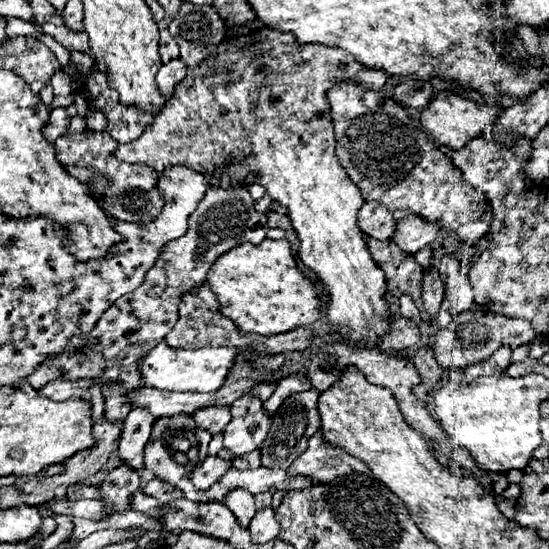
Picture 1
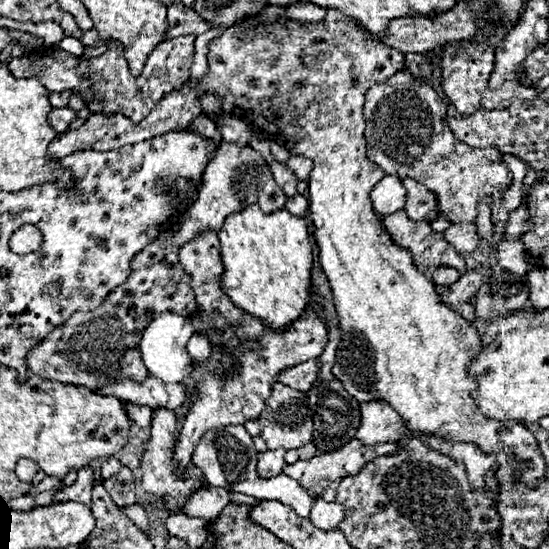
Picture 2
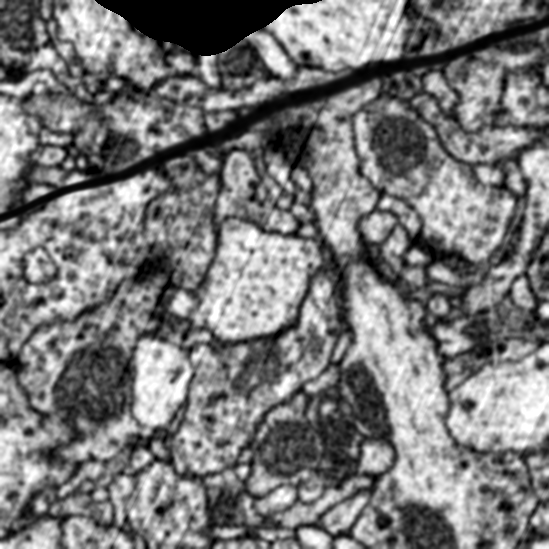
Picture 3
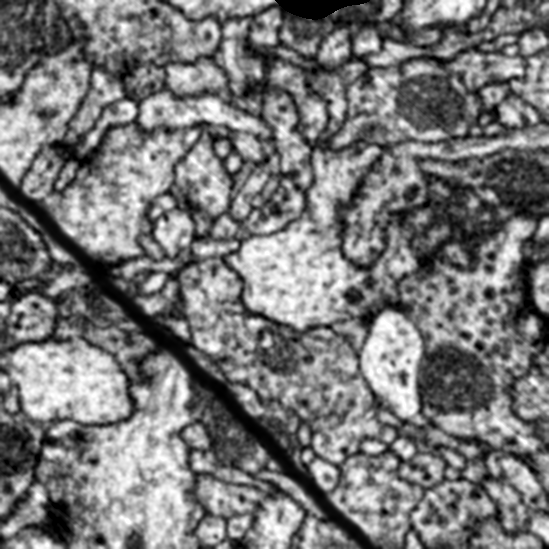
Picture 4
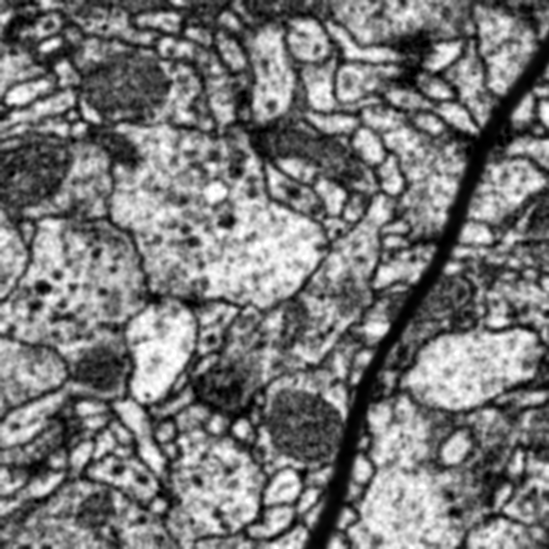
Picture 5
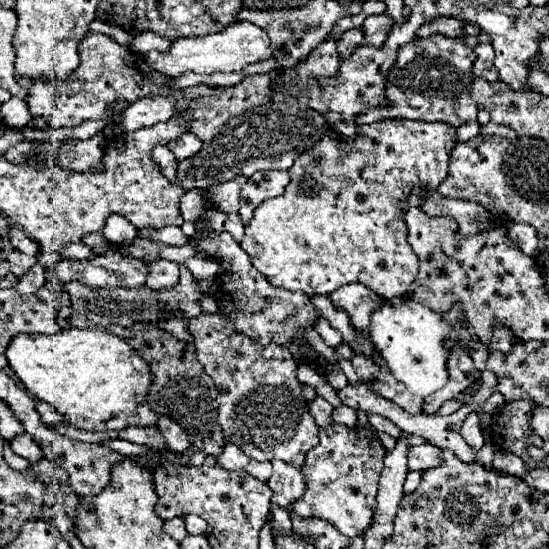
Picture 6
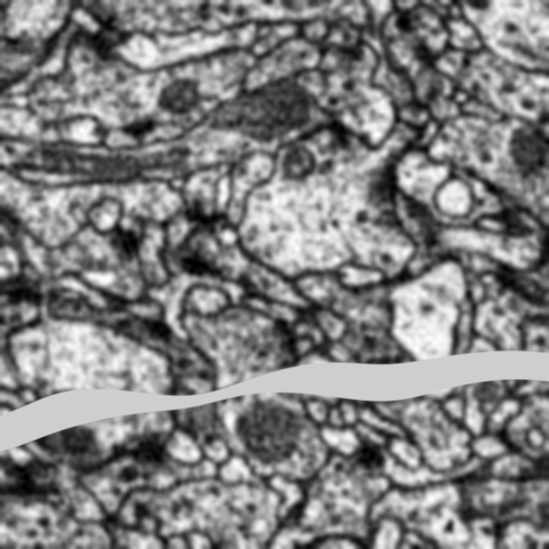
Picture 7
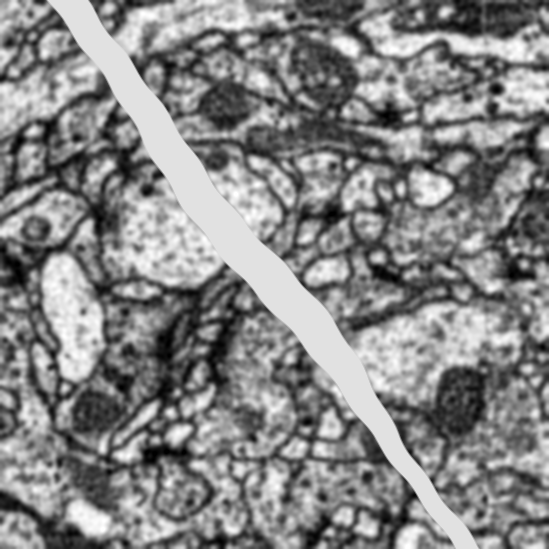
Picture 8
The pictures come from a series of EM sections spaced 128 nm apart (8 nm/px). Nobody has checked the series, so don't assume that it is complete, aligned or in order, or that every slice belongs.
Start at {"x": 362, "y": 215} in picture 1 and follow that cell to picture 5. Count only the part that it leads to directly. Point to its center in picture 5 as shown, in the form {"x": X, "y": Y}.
{"x": 298, "y": 333}

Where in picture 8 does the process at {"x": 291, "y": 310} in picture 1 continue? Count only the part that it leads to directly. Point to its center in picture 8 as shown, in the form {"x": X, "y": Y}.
{"x": 167, "y": 222}

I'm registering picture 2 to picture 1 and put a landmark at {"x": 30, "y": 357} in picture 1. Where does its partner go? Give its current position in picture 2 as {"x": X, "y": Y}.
{"x": 51, "y": 353}

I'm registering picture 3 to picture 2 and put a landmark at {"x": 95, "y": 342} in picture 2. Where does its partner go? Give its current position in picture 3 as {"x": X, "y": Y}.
{"x": 99, "y": 373}

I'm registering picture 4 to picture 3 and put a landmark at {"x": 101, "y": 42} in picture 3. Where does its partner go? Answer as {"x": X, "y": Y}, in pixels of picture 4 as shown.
{"x": 451, "y": 3}

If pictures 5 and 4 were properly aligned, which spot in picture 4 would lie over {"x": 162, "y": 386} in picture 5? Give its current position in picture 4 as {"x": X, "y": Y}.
{"x": 400, "y": 402}

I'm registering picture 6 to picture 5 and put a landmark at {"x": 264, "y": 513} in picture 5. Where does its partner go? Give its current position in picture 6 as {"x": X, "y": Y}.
{"x": 306, "y": 504}

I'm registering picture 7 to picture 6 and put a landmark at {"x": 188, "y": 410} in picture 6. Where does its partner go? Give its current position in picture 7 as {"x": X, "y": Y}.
{"x": 190, "y": 422}

